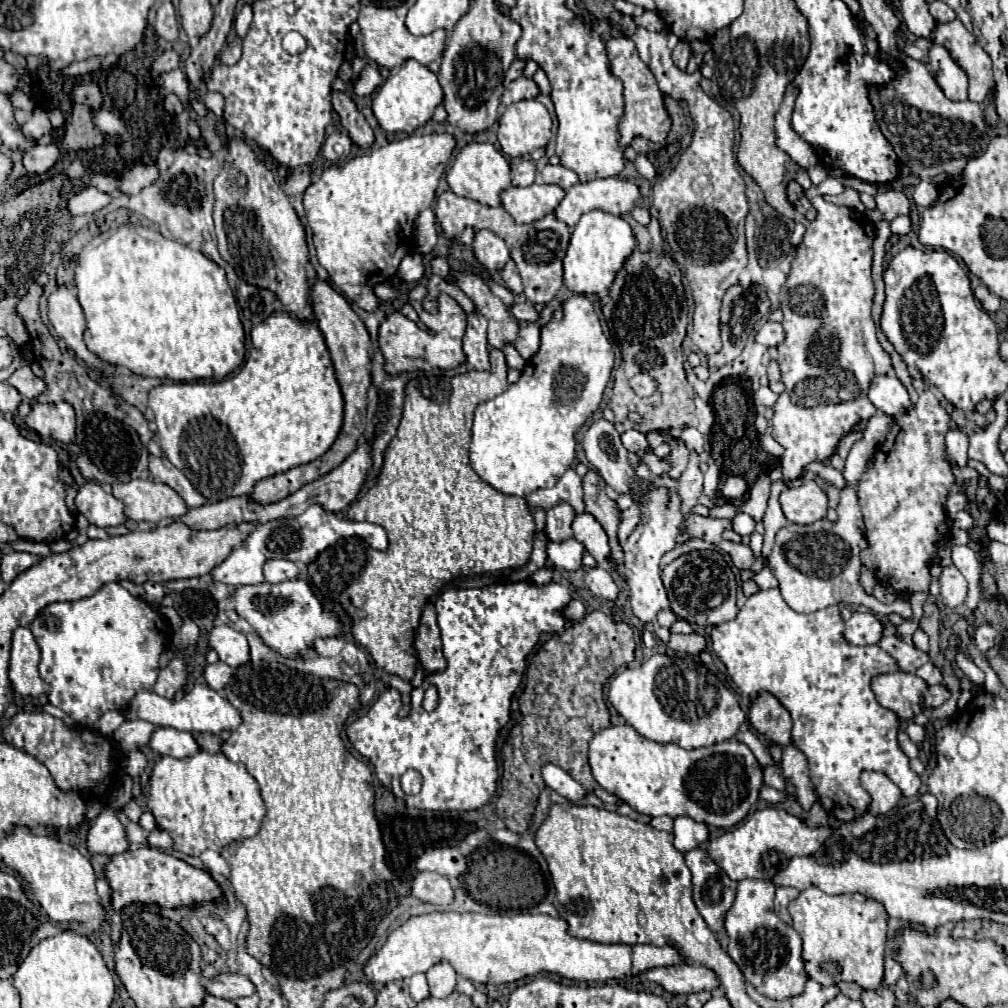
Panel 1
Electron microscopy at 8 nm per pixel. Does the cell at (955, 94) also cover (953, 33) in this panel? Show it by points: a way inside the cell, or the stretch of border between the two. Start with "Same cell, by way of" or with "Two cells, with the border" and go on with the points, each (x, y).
Two cells, with the border (932, 42), (945, 46), (950, 51), (952, 58), (956, 60), (968, 75), (969, 88), (967, 99)

